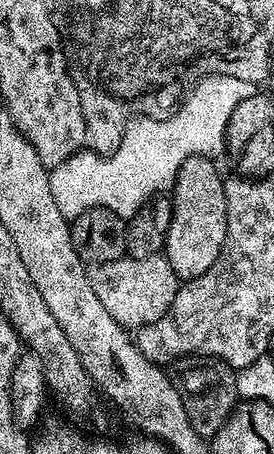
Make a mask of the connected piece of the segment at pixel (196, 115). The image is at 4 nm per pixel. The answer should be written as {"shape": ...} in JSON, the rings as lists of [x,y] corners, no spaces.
{"shape":[[[212,75],[194,88],[175,114],[165,119],[142,119],[140,126],[150,131],[150,135],[127,133],[117,151],[109,157],[79,151],[71,159],[63,159],[49,172],[56,209],[60,209],[68,221],[93,207],[107,207],[120,218],[130,220],[147,199],[173,188],[180,165],[184,165],[188,157],[210,157],[215,154],[213,151],[223,150],[232,109],[255,94],[253,83],[227,75]]]}

